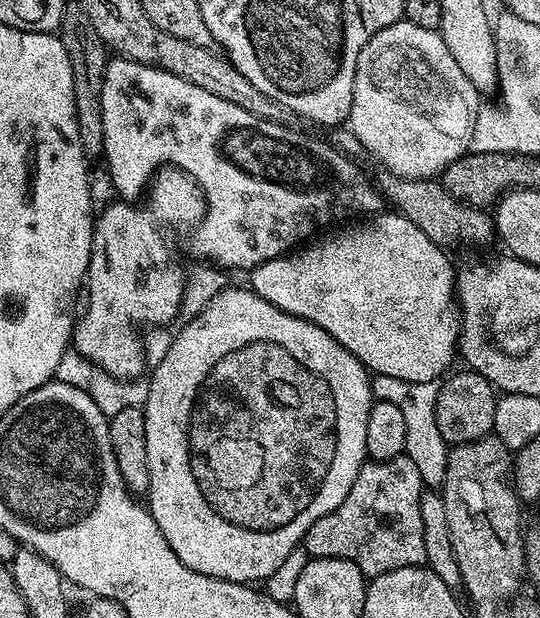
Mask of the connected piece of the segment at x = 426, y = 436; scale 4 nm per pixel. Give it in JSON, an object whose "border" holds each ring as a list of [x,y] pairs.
{"border":[[[387,374],[373,375],[370,383],[376,400],[389,401],[402,410],[407,430],[404,442],[405,455],[418,466],[422,484],[429,489],[440,488],[446,477],[449,457],[449,445],[436,423],[436,403],[440,386],[435,381],[399,381],[397,377],[388,377]]]}

